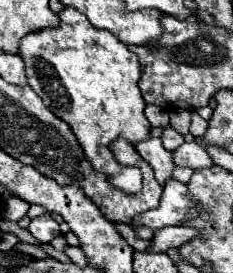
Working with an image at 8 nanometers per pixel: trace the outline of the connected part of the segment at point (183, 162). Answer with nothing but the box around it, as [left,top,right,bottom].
[173,141,213,169]

